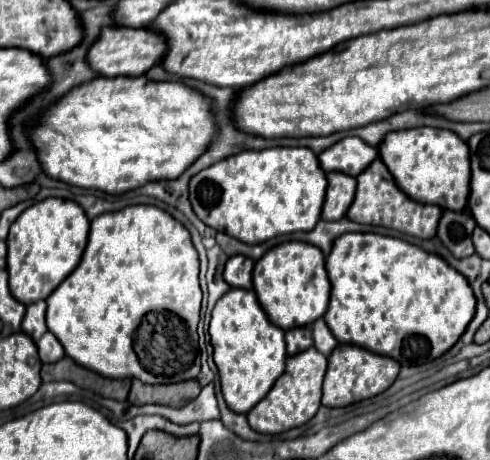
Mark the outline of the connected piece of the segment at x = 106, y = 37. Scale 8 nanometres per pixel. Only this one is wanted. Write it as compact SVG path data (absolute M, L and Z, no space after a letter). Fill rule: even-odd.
M102 27L98 39L88 49L86 61L94 73L104 77L128 75L136 77L146 73L152 65L158 65L166 49L166 41L158 33L150 33L148 29L132 29L132 27Z

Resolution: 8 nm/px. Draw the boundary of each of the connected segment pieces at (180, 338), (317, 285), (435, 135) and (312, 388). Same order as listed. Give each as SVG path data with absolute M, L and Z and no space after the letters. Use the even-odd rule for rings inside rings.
M130 205L114 213L98 215L90 225L90 237L80 265L46 299L48 329L64 345L68 357L104 377L138 377L150 385L194 379L200 373L200 361L196 361L200 353L196 327L202 301L198 269L200 261L188 229L166 211L152 205ZM164 311L170 311L170 315L154 315L152 321L146 319L148 313Z
M286 241L270 249L254 265L254 291L268 313L268 319L280 329L310 325L326 313L330 299L330 281L324 269L324 255L314 245L304 241Z
M436 127L392 131L378 145L378 153L384 165L388 165L396 185L414 201L440 205L452 211L462 211L466 207L470 193L470 157L468 145L454 131Z
M310 347L304 353L298 353L296 357L288 357L286 371L282 373L282 377L274 383L268 395L246 413L250 427L258 433L274 435L304 425L308 419L314 417L314 413L320 407L324 373L326 373L326 357L316 347Z

